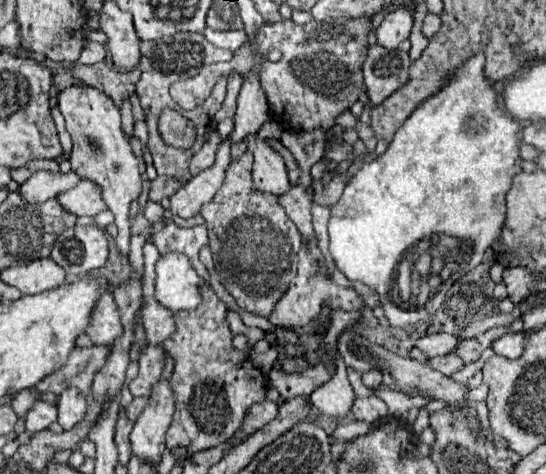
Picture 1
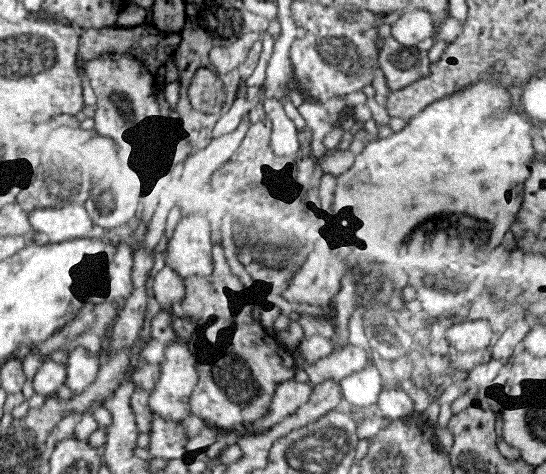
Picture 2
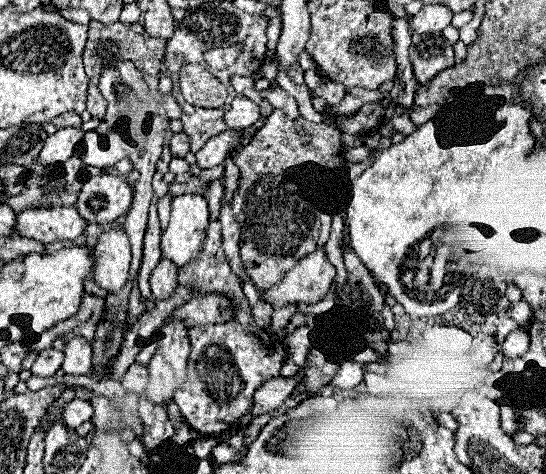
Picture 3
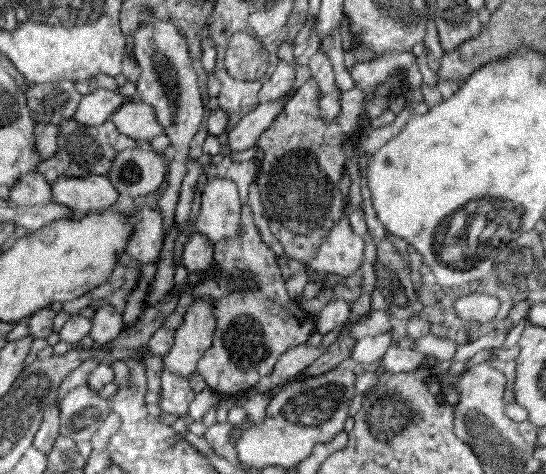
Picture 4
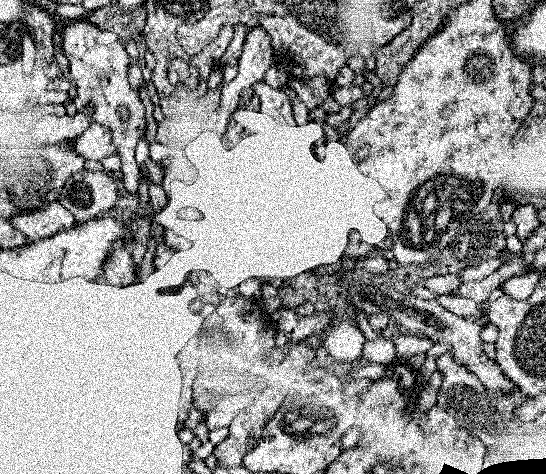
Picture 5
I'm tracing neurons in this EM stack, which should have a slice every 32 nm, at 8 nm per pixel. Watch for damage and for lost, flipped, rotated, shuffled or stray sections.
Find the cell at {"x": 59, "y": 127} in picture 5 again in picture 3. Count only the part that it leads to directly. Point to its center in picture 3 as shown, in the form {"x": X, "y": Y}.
{"x": 59, "y": 148}

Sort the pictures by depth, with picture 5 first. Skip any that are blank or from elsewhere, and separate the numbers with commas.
5, 1, 2, 4, 3

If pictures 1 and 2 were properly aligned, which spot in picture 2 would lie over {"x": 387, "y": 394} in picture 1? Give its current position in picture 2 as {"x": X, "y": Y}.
{"x": 414, "y": 389}

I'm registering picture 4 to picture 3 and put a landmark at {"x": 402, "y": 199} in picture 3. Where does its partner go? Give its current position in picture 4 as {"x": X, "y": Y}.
{"x": 429, "y": 171}

